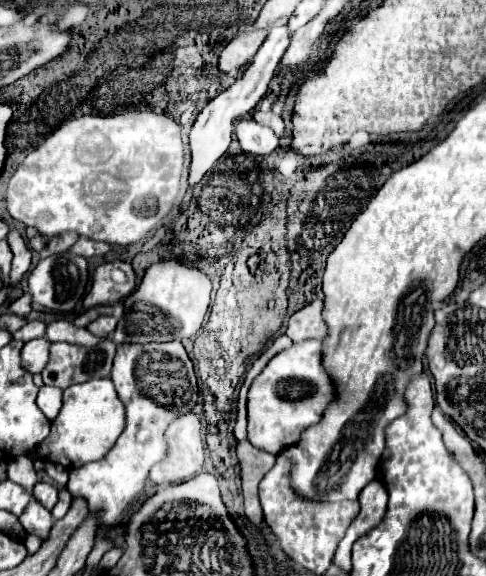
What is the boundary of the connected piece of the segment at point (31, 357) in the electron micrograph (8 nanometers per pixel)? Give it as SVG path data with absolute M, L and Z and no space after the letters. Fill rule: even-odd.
M36 338L32 342L26 342L22 348L22 368L30 374L42 372L44 364L48 362L48 348L50 342L46 338Z

